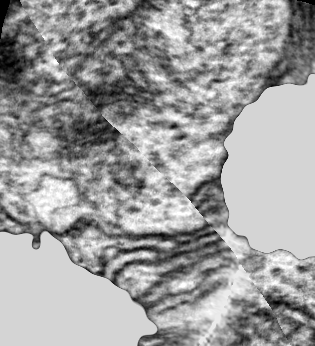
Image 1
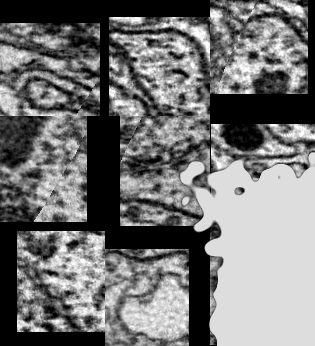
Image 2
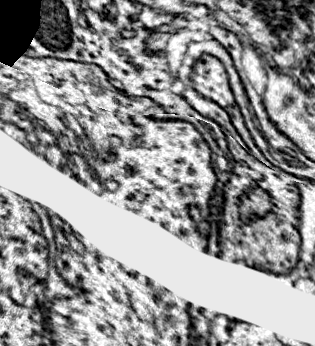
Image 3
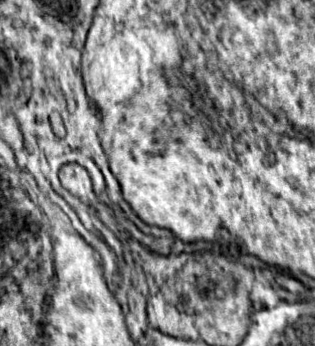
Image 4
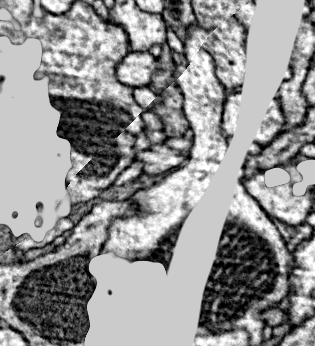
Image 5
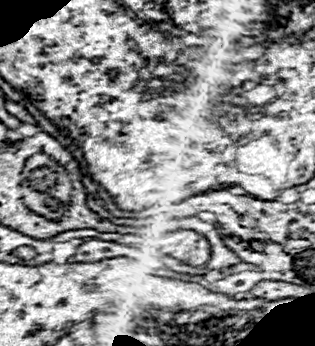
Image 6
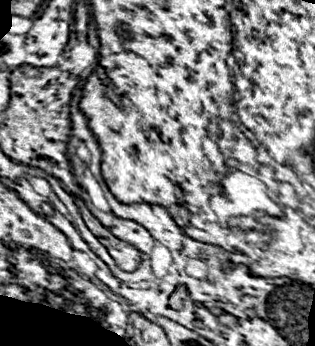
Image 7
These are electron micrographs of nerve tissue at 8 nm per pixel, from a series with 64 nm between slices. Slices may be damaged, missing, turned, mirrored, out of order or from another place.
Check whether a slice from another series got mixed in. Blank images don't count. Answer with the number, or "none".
5

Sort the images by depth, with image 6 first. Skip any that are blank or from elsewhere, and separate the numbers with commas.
6, 1, 4, 3, 7, 2

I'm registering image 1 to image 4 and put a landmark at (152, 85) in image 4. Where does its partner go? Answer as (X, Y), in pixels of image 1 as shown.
(74, 170)

